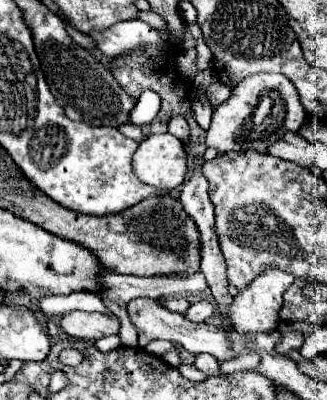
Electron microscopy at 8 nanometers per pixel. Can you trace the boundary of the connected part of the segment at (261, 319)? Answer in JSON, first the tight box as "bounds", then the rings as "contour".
{"bounds":[227,267,295,333],"contour":[[[265,267],[245,289],[239,291],[239,295],[233,297],[233,303],[229,305],[227,319],[229,323],[241,331],[241,333],[255,333],[255,331],[273,331],[279,323],[279,309],[283,305],[283,291],[295,281],[295,277],[287,271],[281,271],[279,267]]]}

